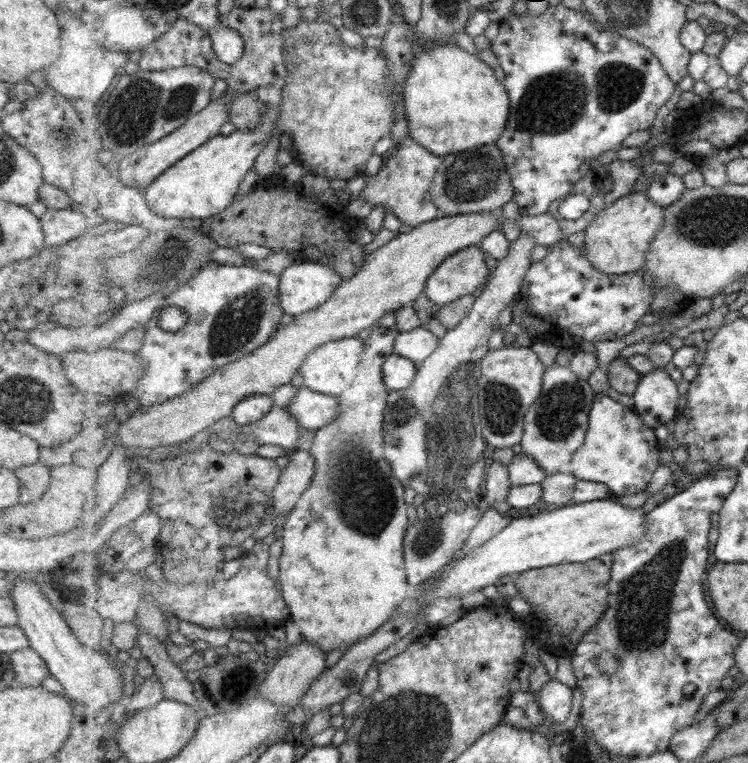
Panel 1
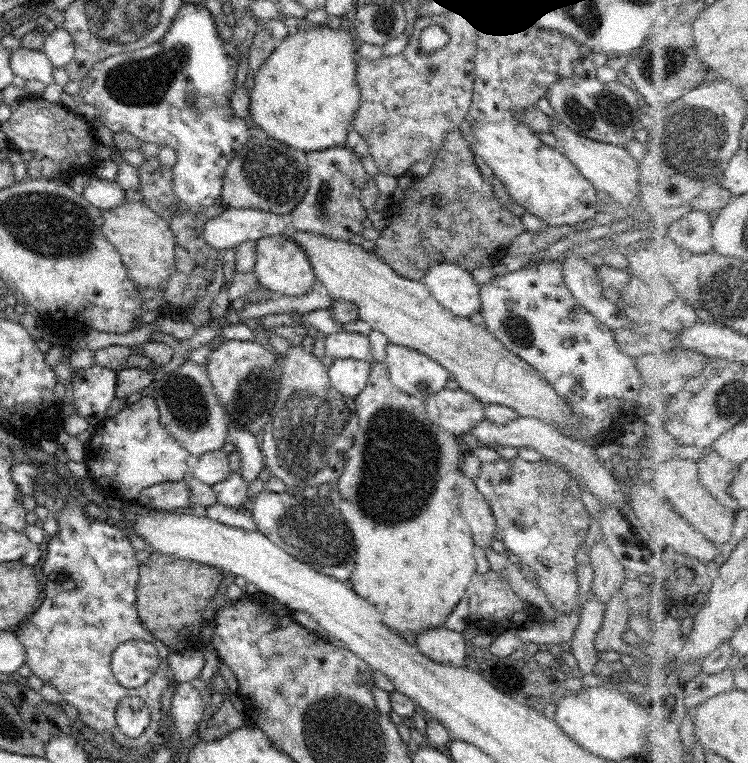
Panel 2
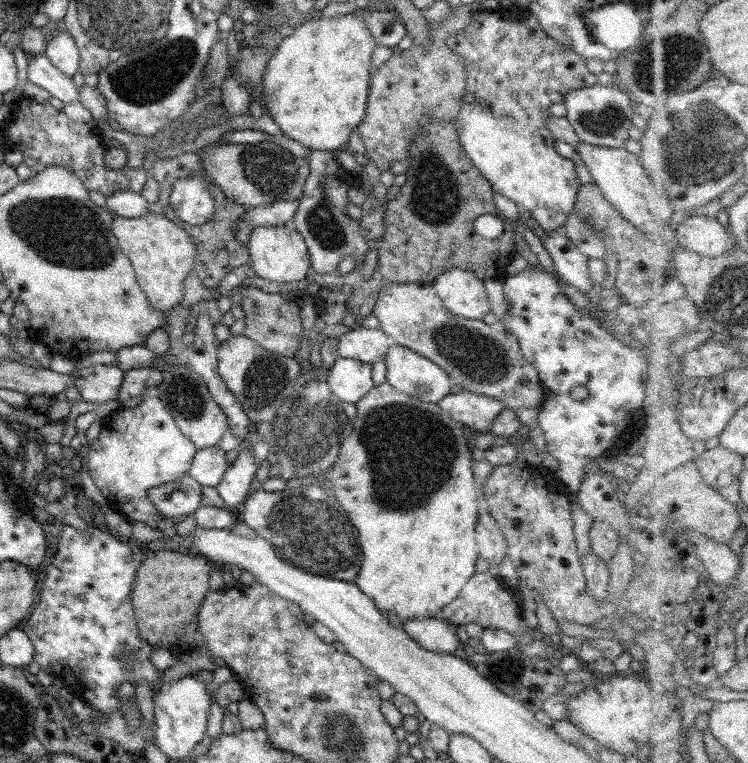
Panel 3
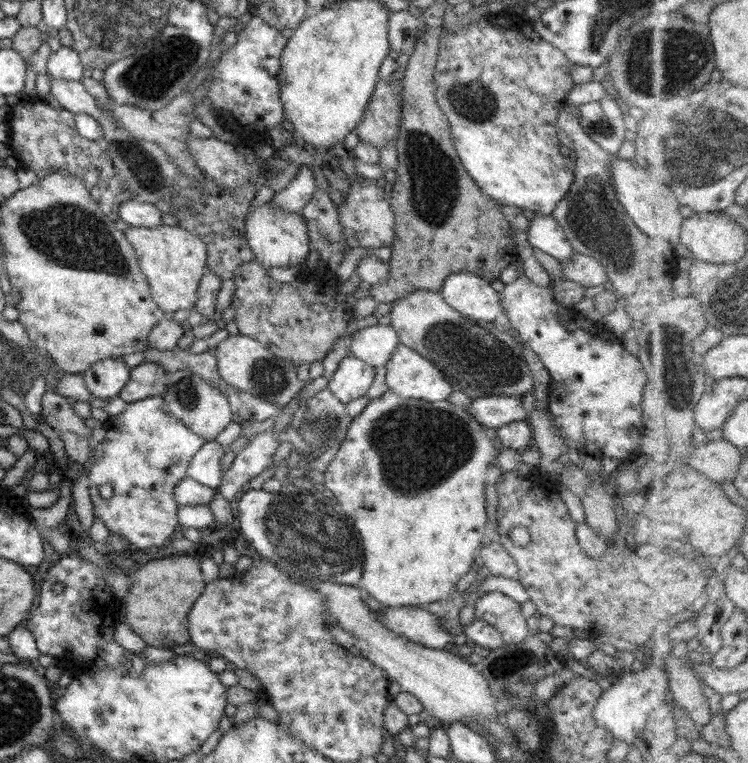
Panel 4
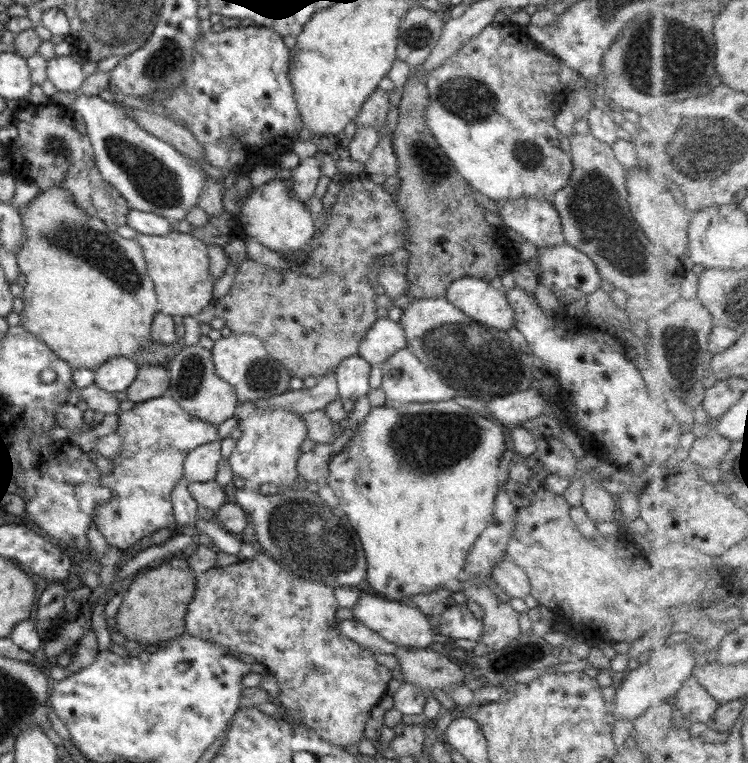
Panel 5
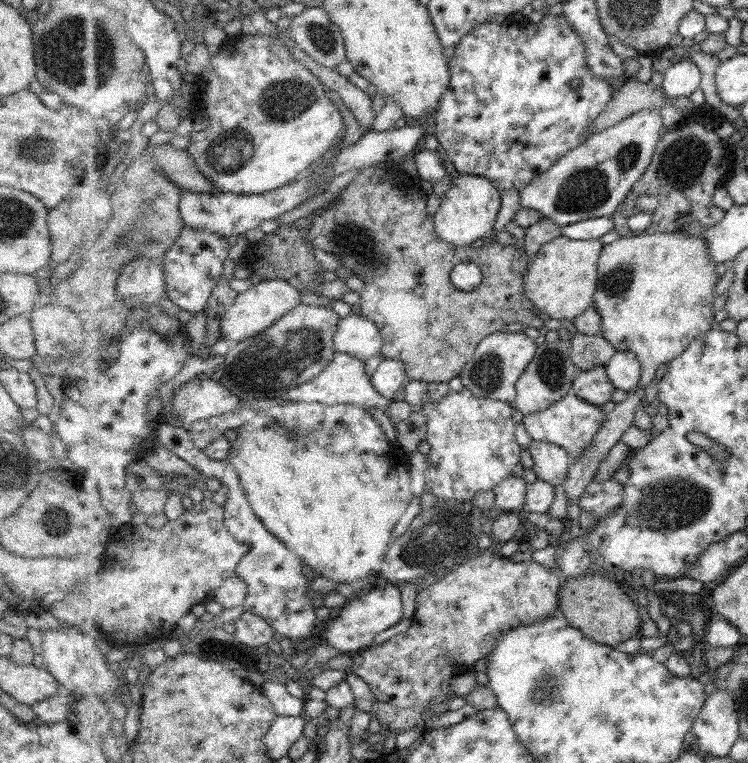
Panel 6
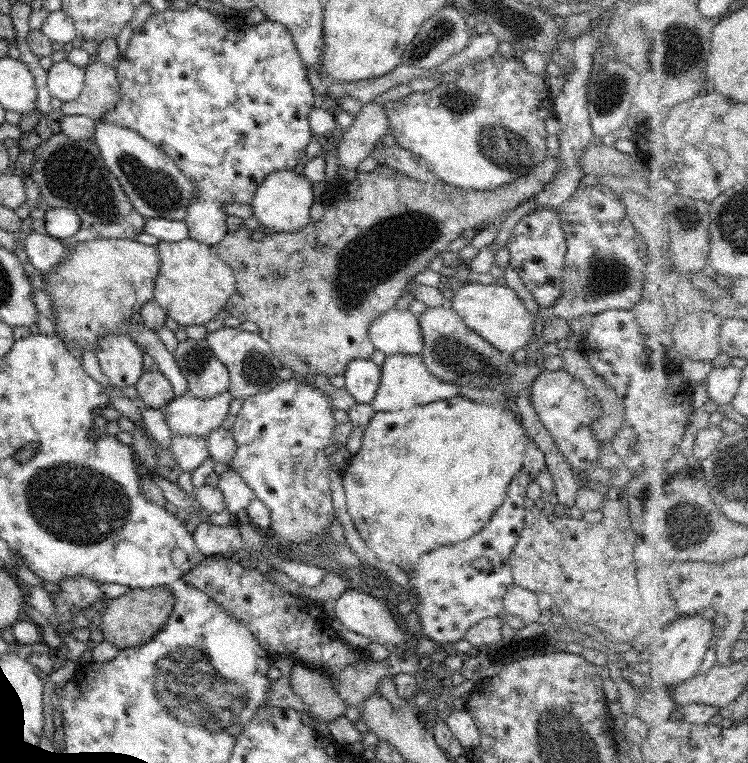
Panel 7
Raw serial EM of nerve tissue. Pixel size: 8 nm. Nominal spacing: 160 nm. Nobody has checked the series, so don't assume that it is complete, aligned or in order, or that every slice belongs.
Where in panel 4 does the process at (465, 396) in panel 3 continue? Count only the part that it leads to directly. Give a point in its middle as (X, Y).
(493, 412)

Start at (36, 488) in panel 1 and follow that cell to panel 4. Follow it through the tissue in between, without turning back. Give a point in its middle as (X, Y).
(719, 461)

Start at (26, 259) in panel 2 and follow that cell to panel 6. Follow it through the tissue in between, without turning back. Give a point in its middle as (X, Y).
(656, 294)

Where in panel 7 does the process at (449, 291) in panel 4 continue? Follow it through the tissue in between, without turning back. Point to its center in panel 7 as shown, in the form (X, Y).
(494, 311)

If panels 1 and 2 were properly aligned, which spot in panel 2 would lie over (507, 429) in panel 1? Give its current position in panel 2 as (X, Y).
(240, 429)

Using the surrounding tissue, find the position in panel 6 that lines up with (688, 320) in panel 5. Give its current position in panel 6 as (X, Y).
(59, 320)

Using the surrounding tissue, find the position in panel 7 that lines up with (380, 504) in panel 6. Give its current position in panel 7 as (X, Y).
(367, 504)

